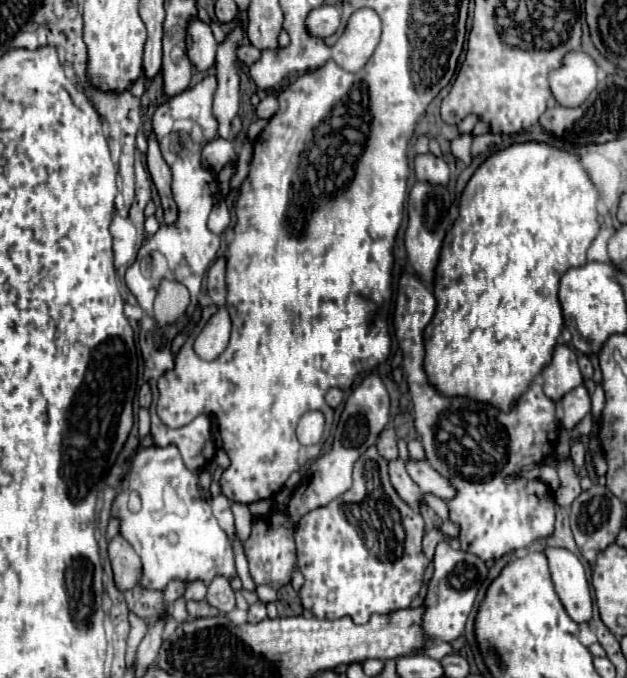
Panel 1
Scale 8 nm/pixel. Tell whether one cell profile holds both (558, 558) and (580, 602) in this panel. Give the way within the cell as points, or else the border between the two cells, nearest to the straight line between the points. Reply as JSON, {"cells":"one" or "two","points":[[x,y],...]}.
{"cells":"one","points":[[577,574]]}

